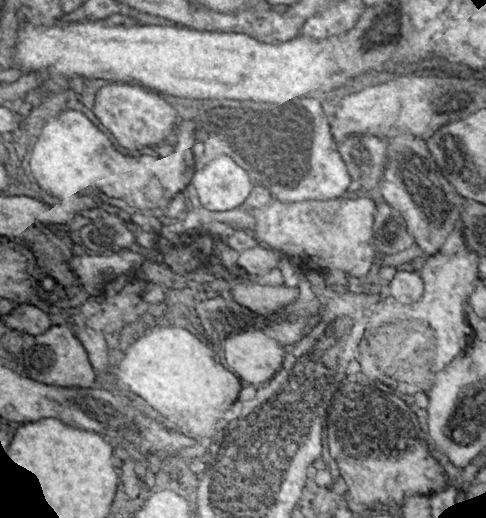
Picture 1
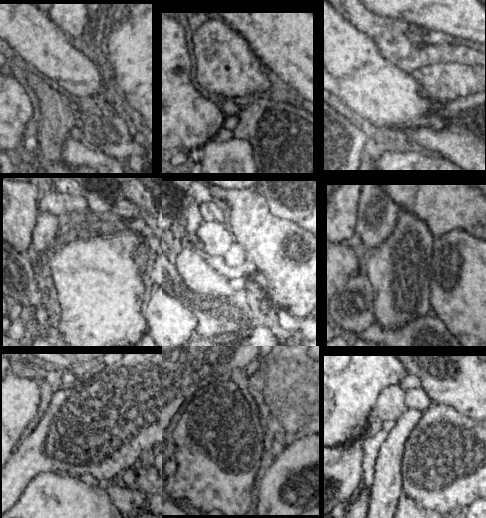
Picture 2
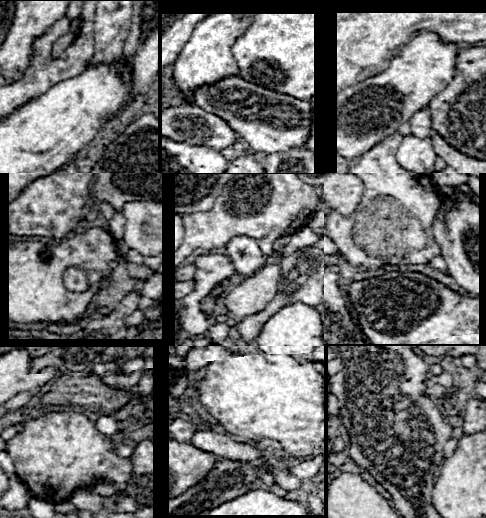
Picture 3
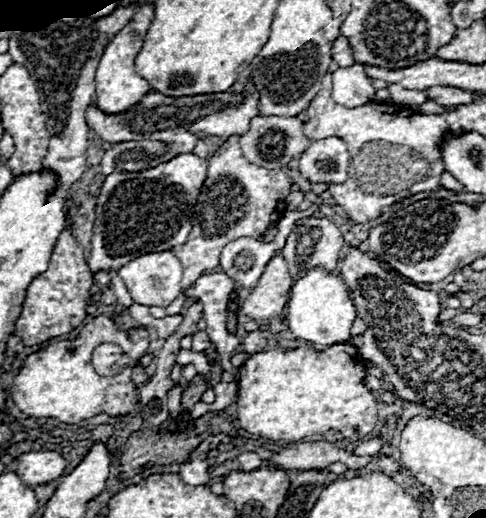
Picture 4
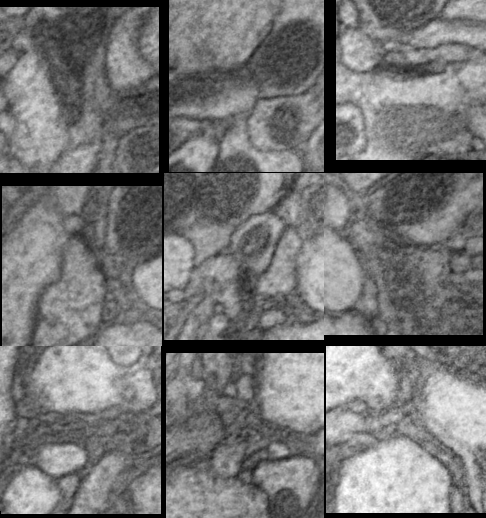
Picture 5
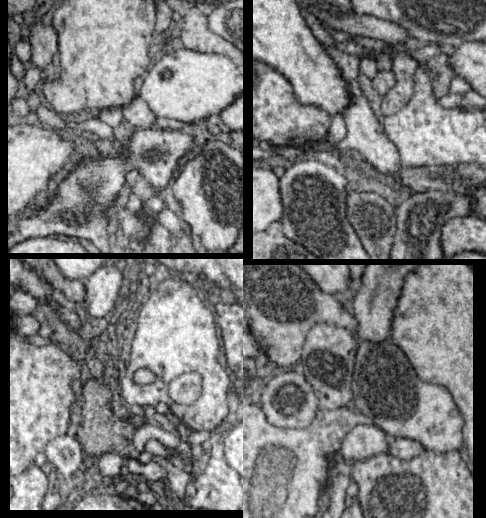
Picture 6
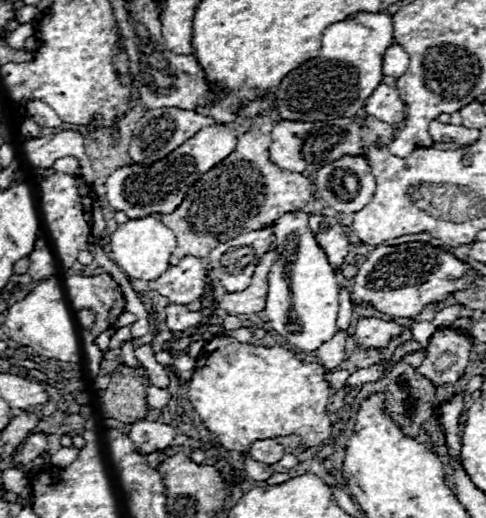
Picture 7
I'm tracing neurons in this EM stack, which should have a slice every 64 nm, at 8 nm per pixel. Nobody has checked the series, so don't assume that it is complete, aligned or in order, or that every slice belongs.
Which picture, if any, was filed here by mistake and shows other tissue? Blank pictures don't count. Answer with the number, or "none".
none

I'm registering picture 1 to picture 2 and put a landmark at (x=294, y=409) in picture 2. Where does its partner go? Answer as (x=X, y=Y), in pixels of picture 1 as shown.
(x=415, y=364)

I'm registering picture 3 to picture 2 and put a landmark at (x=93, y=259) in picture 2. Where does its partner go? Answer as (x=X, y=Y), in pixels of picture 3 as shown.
(x=241, y=397)

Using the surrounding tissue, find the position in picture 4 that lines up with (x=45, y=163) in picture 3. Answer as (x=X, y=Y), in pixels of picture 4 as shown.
(x=41, y=254)

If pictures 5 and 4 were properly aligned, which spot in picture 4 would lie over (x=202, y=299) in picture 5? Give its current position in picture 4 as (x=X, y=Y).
(x=184, y=317)

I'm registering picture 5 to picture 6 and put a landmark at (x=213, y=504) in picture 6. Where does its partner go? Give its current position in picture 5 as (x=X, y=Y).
(x=228, y=283)

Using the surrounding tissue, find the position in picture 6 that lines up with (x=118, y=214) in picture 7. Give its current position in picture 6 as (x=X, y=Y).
(x=288, y=173)

